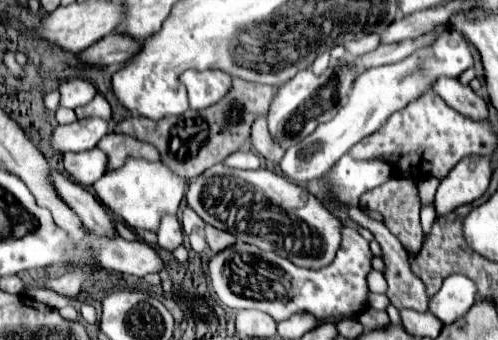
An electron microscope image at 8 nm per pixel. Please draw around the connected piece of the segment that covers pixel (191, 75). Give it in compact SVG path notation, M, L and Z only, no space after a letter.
M187 70L181 74L179 82L185 84L193 110L209 108L225 96L227 88L231 88L231 76L223 70Z

